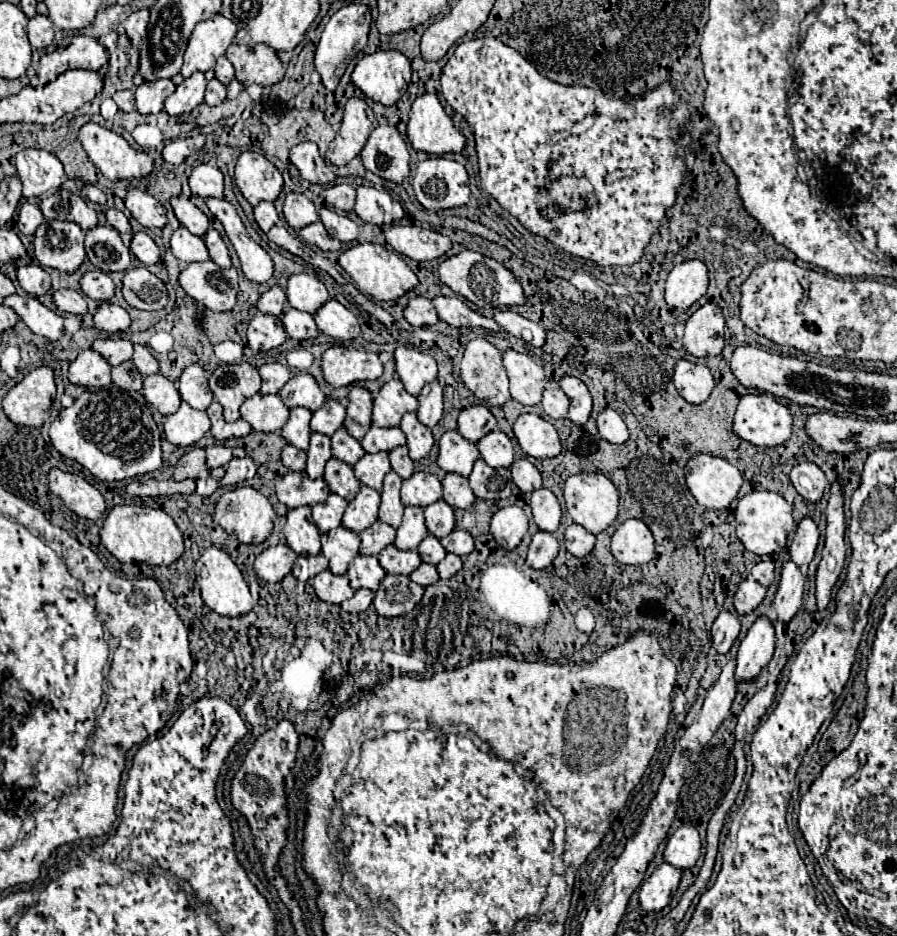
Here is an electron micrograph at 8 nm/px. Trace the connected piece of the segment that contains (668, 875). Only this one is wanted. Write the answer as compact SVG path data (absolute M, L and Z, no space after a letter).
M663 862L657 870L643 880L639 890L639 906L645 912L661 912L669 902L673 892L677 890L681 880L681 870Z

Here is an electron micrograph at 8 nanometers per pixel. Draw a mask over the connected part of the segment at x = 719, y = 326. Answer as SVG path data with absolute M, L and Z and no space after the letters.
M705 304L685 324L683 348L697 358L717 356L725 344L725 320L717 304Z

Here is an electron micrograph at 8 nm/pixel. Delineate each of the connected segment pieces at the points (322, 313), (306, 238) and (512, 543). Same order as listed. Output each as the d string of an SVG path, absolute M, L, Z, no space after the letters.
M329 300L315 312L315 322L319 330L337 340L353 340L359 336L361 328L353 312L349 312L337 300Z
M315 222L315 224L309 224L305 226L303 230L297 232L299 238L311 246L317 246L321 250L329 250L329 252L335 252L335 250L341 250L341 242L335 240L321 222Z
M507 506L493 514L491 534L505 550L515 550L527 534L527 516L519 506Z

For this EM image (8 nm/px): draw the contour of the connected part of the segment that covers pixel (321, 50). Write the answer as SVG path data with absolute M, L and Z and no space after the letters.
M359 2L343 6L325 24L325 30L323 30L321 40L317 44L317 50L315 50L315 70L319 72L321 82L327 90L337 88L337 84L339 84L347 64L351 62L351 58L357 56L363 50L363 46L367 44L369 26L371 26L371 12L365 4L359 4Z

